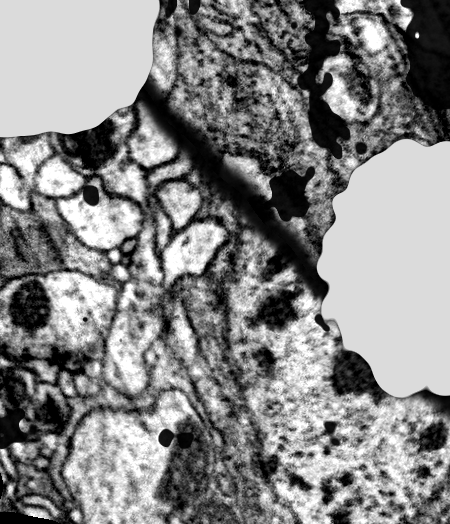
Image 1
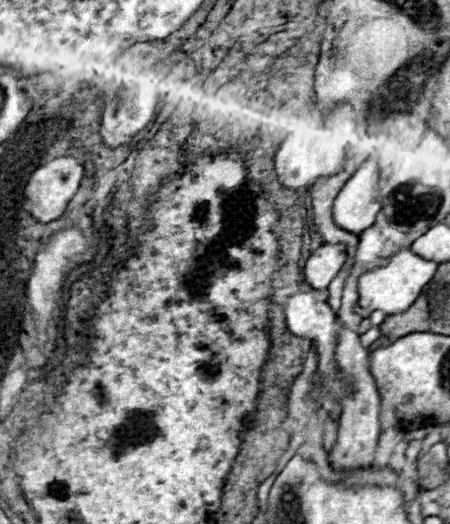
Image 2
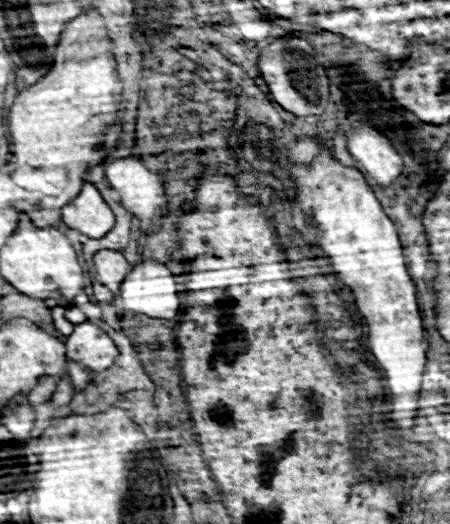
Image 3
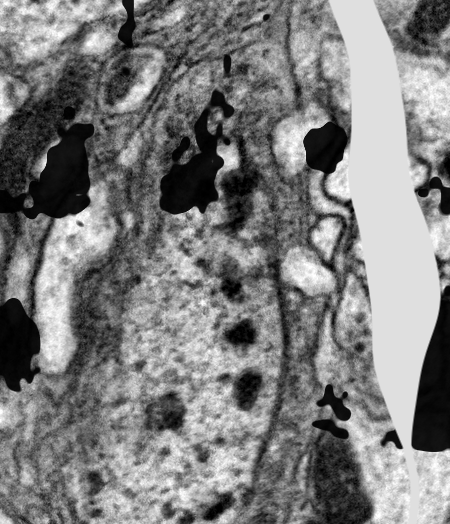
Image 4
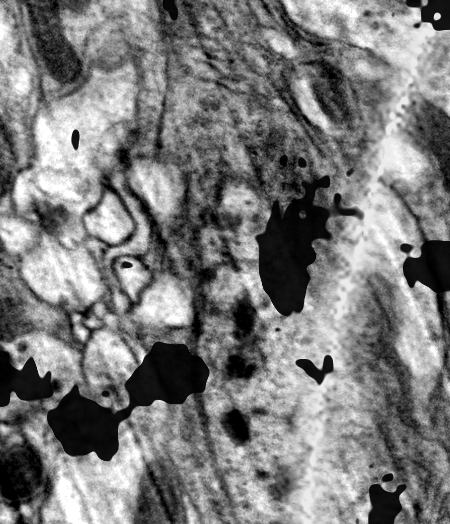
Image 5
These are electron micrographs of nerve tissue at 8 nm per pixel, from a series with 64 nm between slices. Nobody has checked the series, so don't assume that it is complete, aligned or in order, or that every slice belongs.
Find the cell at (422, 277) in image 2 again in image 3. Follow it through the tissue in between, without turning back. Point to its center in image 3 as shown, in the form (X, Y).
(42, 264)

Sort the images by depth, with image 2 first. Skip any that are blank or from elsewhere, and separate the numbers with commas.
2, 1, 4, 5, 3

